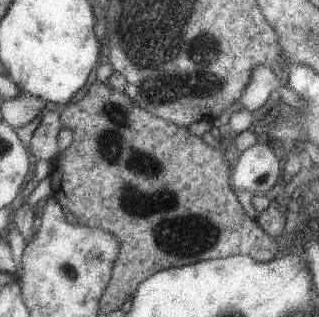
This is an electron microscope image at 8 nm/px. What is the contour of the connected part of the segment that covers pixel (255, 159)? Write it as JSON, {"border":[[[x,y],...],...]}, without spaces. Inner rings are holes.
{"border":[[[256,142],[240,153],[228,180],[234,192],[245,191],[254,198],[265,194],[276,182],[280,174],[280,162],[268,147]]]}

